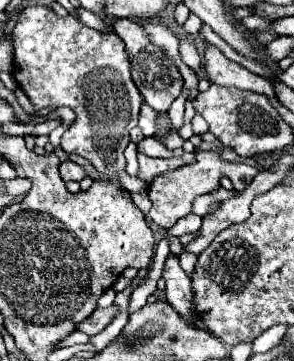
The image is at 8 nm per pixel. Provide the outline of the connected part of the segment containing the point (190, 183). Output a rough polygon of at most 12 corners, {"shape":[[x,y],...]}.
{"shape":[[216,152],[156,176],[148,218],[172,228],[228,176],[238,192],[258,168]]}

